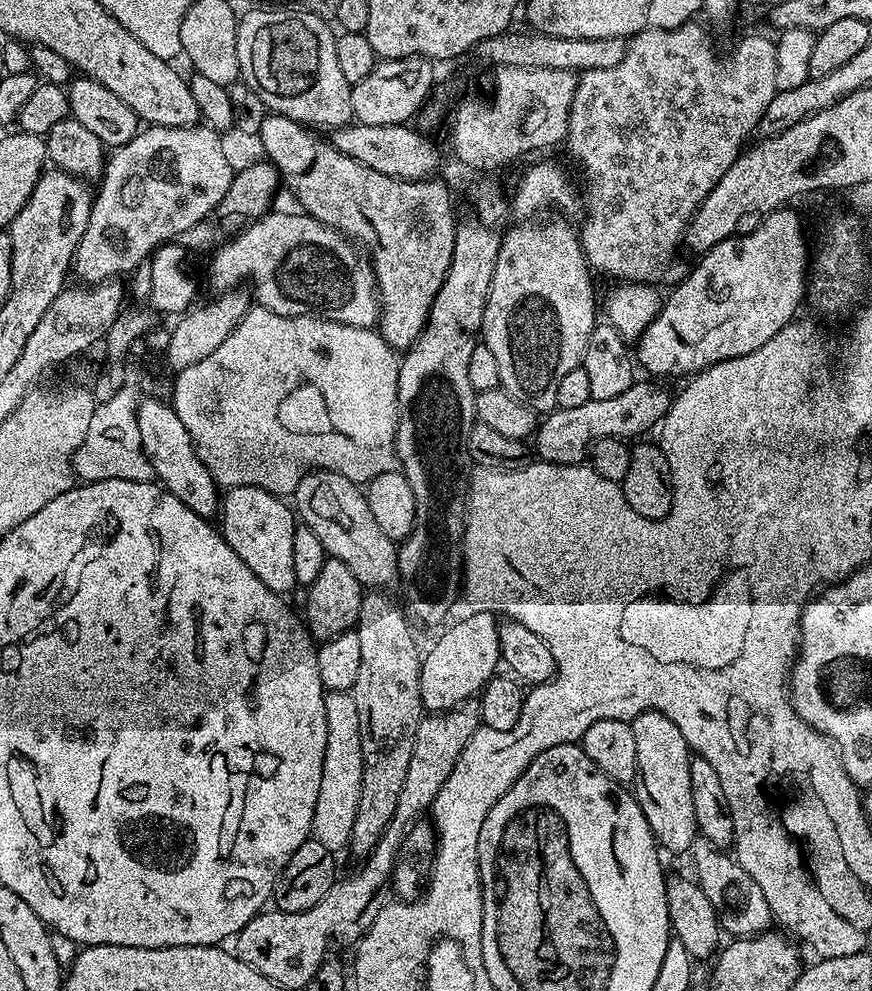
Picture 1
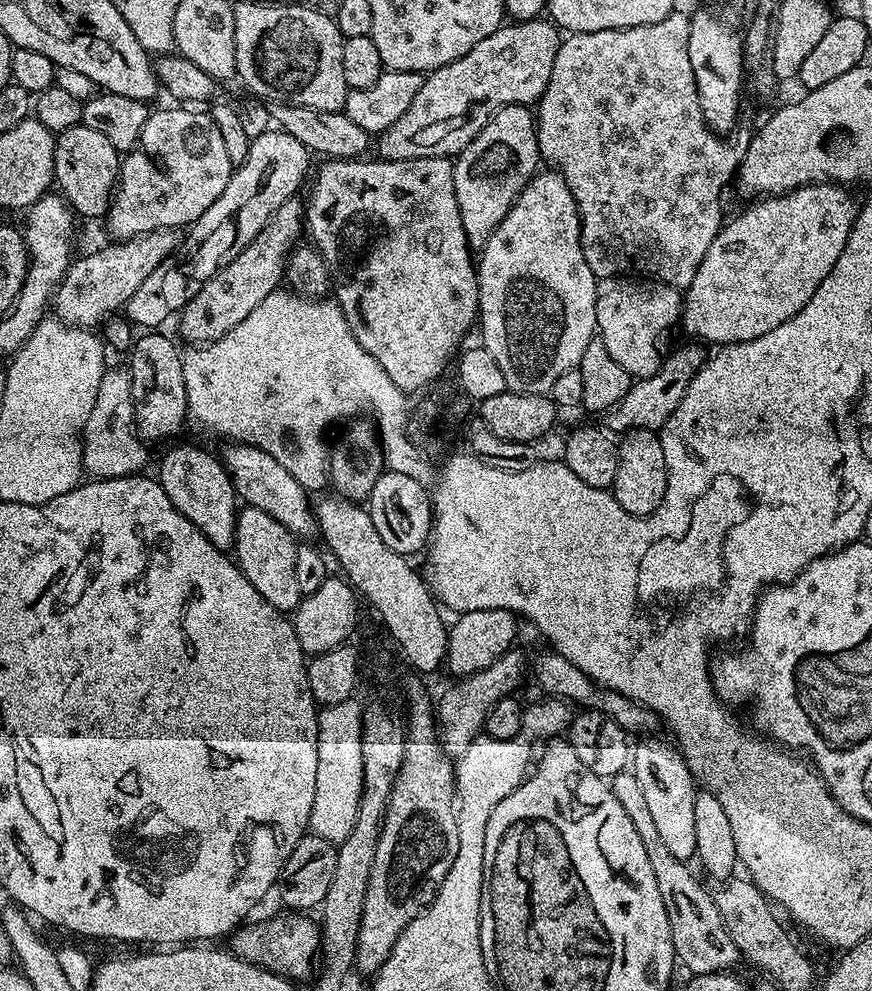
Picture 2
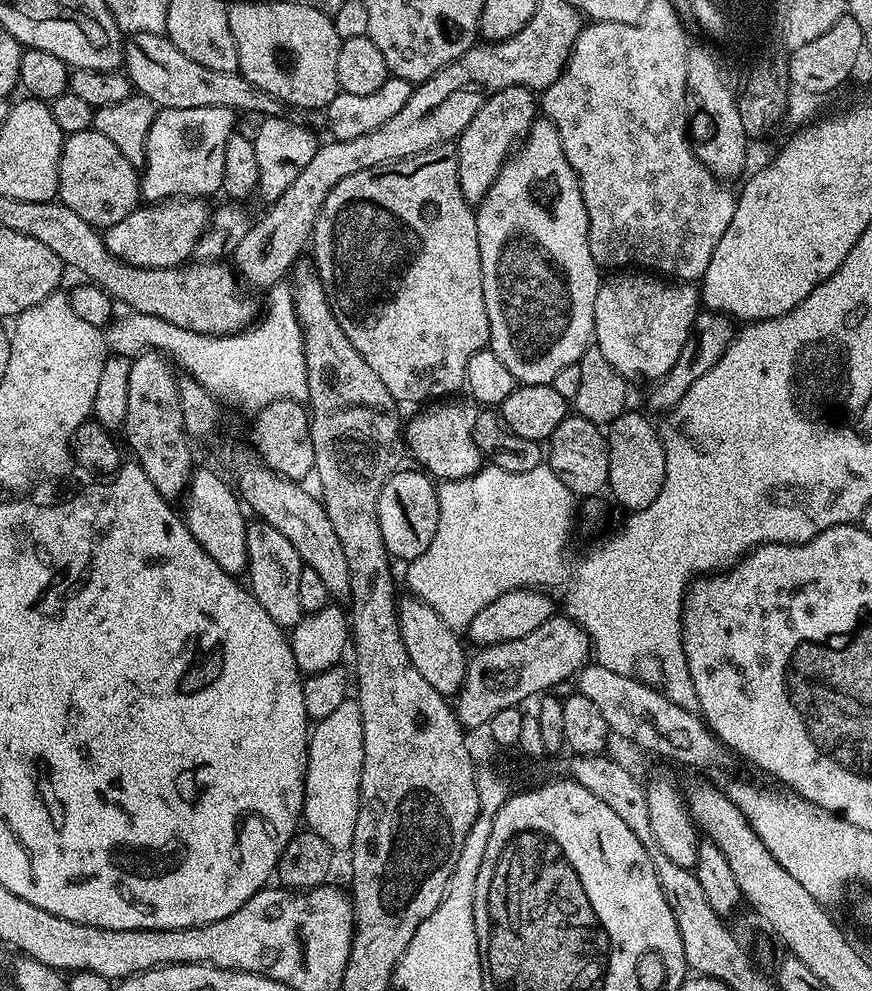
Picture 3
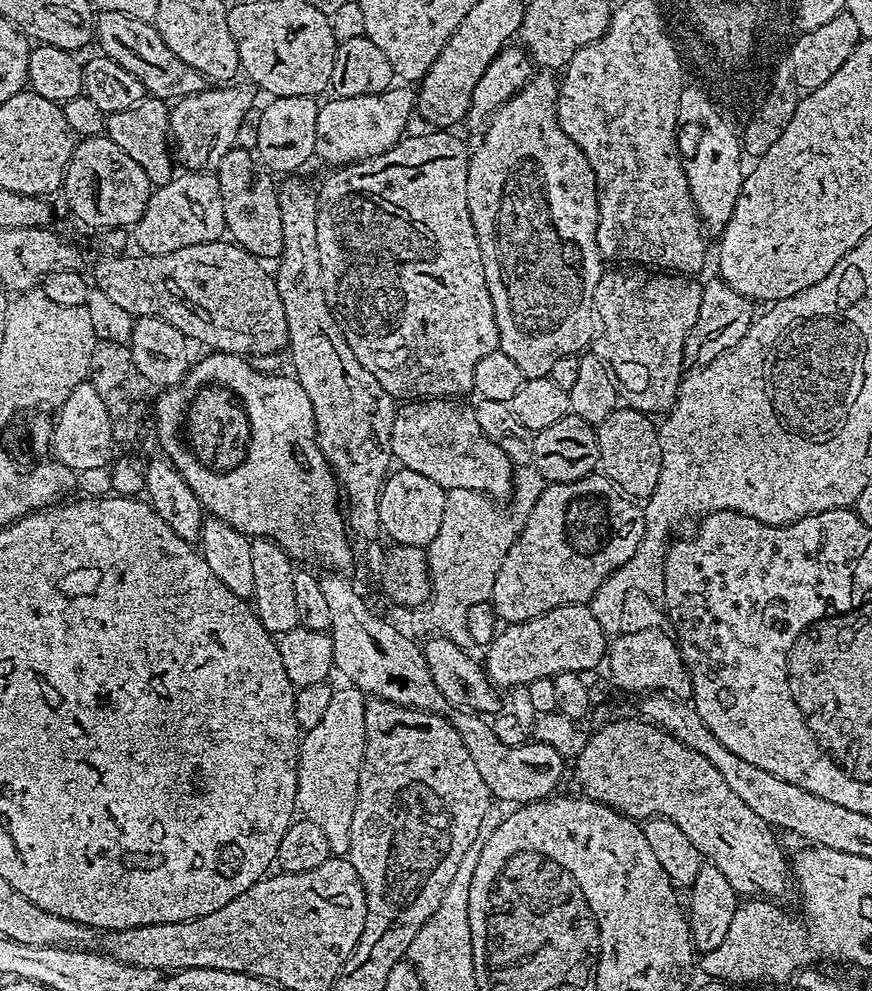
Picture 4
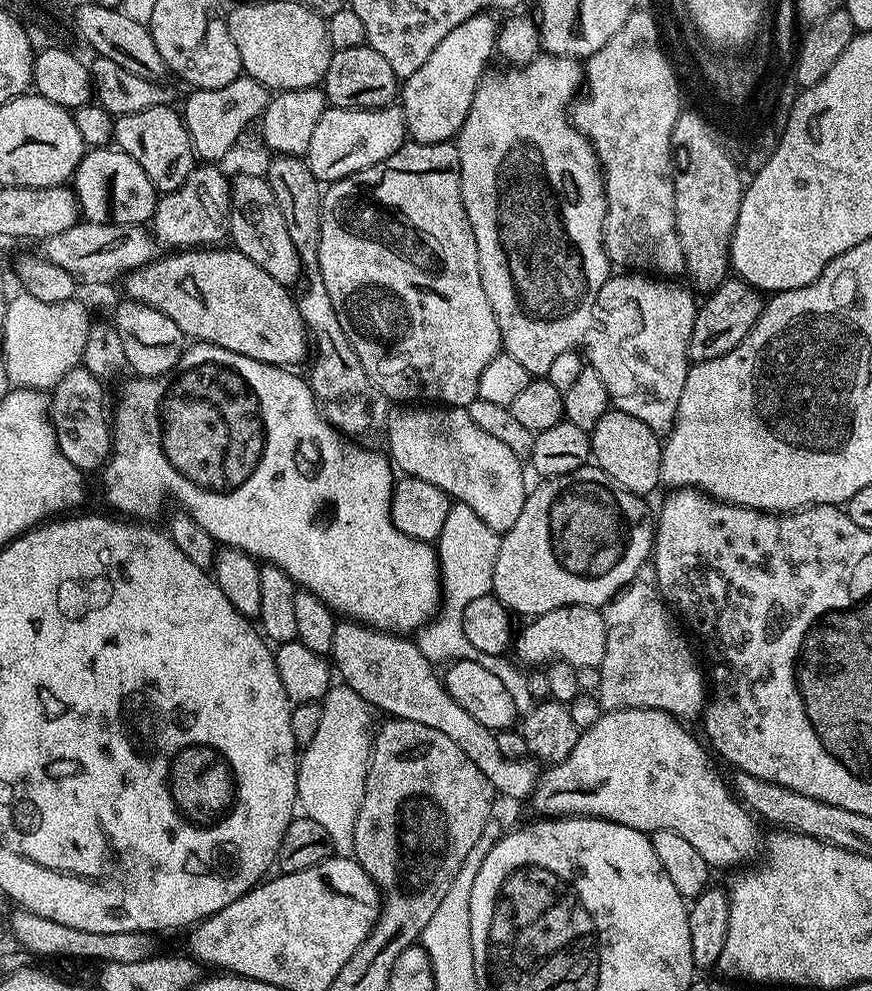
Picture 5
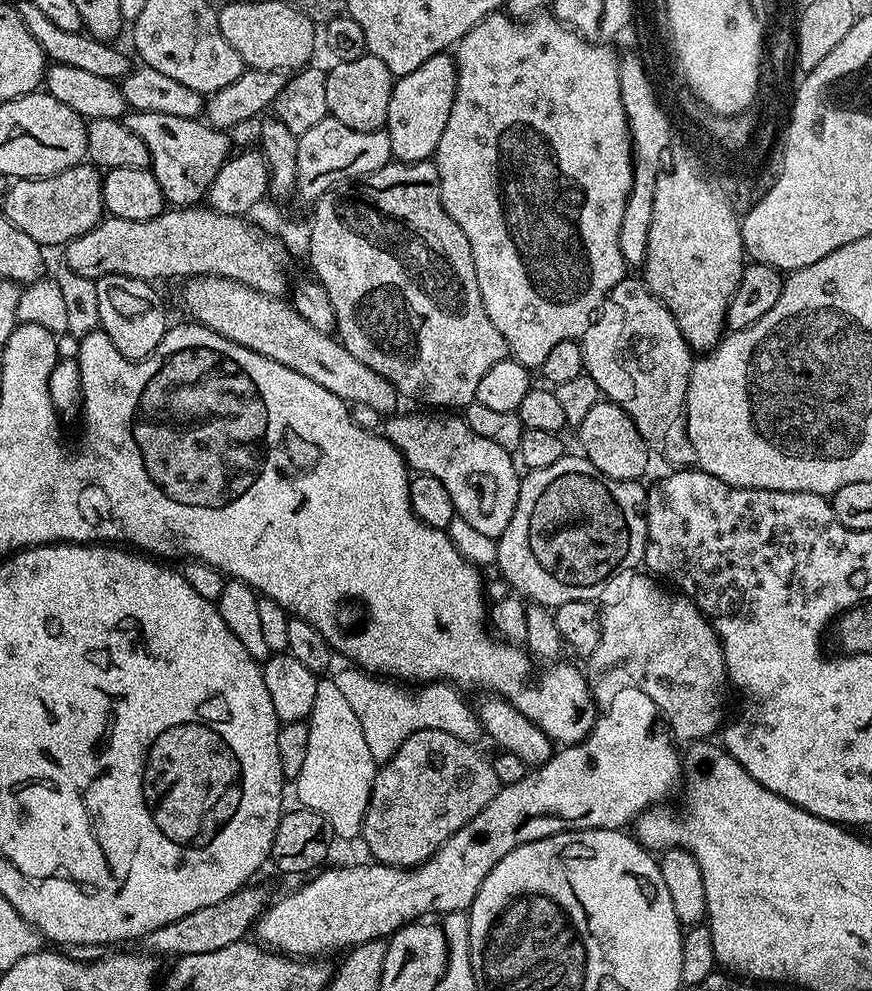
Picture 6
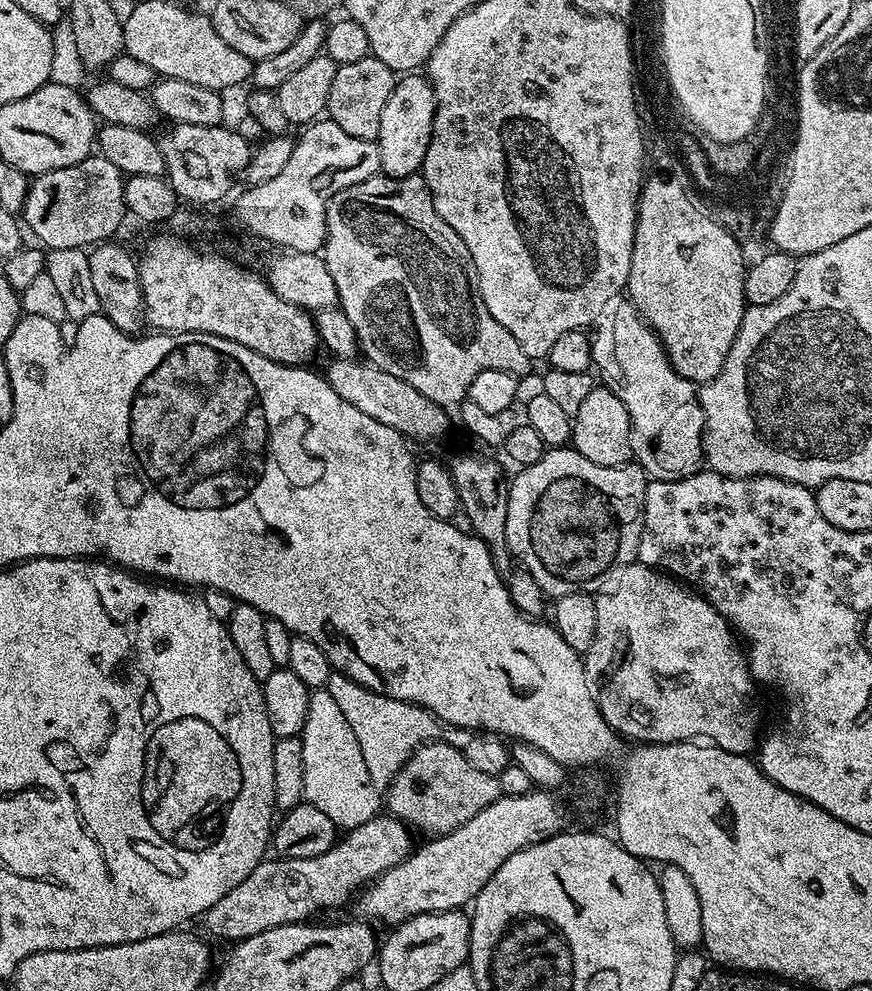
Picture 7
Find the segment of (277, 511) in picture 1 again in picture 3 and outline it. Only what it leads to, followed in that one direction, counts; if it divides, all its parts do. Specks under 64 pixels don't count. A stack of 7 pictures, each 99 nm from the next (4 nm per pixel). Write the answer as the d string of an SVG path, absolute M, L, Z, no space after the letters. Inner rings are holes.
M263 522L249 523L246 530L246 550L246 577L248 576L247 583L252 595L258 598L258 602L262 602L262 610L266 610L266 614L270 614L270 618L274 618L280 628L295 628L297 622L305 615L302 602L298 602L298 585L305 568L298 558L298 550L294 550L294 545L281 532L274 530L274 526Z

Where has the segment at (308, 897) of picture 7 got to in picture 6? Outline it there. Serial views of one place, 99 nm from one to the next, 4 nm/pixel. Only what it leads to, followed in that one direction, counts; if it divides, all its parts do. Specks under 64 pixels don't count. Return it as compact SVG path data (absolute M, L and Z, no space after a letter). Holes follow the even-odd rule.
M242 887L234 894L230 894L230 898L214 902L214 906L202 906L202 910L186 914L186 918L178 918L178 922L170 922L170 926L158 926L158 930L142 937L142 944L148 947L145 949L149 953L163 958L171 952L176 952L177 957L210 954L210 950L222 950L222 946L230 946L245 939L253 931L256 921L260 919L266 907L263 890L252 887Z

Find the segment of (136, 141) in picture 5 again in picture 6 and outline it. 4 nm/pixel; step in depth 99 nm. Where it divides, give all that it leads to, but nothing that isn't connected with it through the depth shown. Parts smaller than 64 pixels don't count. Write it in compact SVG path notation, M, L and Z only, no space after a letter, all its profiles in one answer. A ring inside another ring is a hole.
M129 111L123 117L125 126L134 130L150 154L150 171L162 186L165 201L172 206L196 206L208 195L208 187L214 182L218 170L230 158L230 136L227 131L212 127L203 119L174 118L171 114L150 114L149 112Z

